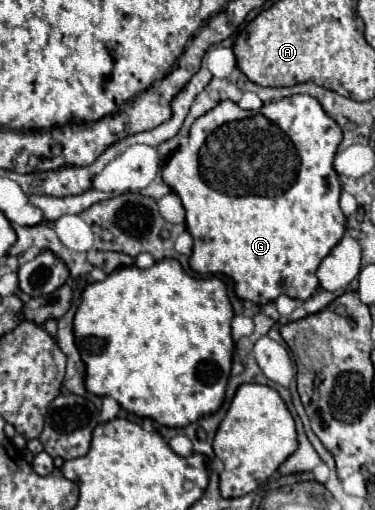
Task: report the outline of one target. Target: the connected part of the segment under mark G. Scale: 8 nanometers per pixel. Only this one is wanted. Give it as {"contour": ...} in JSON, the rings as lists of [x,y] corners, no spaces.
{"contour":[[[291,95],[277,103],[273,101],[269,105],[263,105],[259,111],[243,111],[233,101],[221,101],[221,103],[217,103],[217,107],[213,107],[211,111],[201,115],[191,127],[187,145],[173,151],[163,167],[163,181],[171,187],[173,193],[177,193],[181,197],[181,203],[187,211],[185,227],[187,227],[189,235],[193,237],[193,253],[189,257],[191,269],[197,273],[203,273],[203,275],[205,273],[223,273],[223,275],[231,277],[235,283],[235,293],[243,301],[269,303],[269,301],[275,301],[281,293],[289,295],[293,299],[299,299],[299,301],[307,301],[319,289],[319,281],[315,277],[319,263],[329,255],[329,251],[341,241],[341,237],[345,233],[345,215],[339,207],[341,183],[339,183],[339,175],[333,169],[333,157],[341,143],[341,137],[343,135],[341,135],[339,125],[323,111],[319,101],[309,95]]]}

